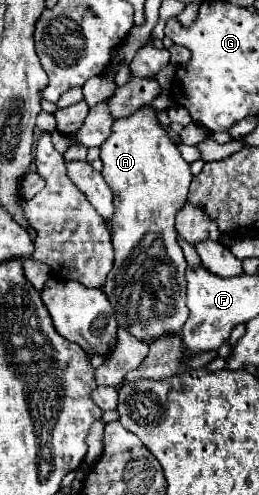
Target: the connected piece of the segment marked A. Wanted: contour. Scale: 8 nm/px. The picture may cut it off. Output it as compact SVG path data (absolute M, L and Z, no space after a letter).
M148 105L130 117L116 119L112 135L104 141L100 149L100 159L104 163L102 175L114 195L114 215L110 217L108 227L112 231L112 245L116 251L114 267L102 291L106 293L114 309L118 327L130 331L136 339L152 343L154 339L166 335L178 335L190 313L186 307L186 259L182 255L182 247L178 245L174 219L188 195L188 187L192 181L190 165L182 159L182 155L174 147L174 141L158 123L156 111Z

